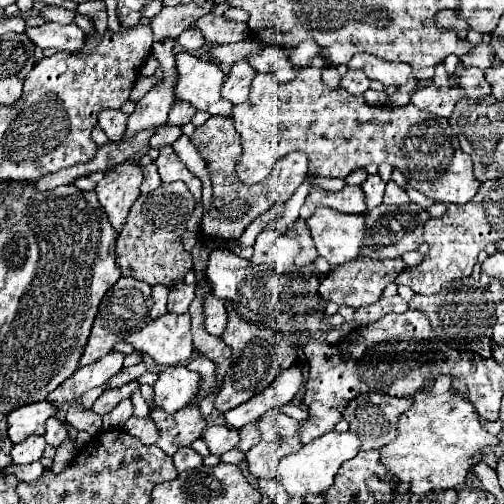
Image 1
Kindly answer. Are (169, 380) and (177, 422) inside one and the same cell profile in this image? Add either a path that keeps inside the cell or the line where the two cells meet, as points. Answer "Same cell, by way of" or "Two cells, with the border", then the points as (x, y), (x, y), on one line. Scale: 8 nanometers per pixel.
Two cells, with the border (153, 386), (153, 404), (155, 408), (162, 408), (163, 412), (177, 413), (182, 407), (191, 404)

